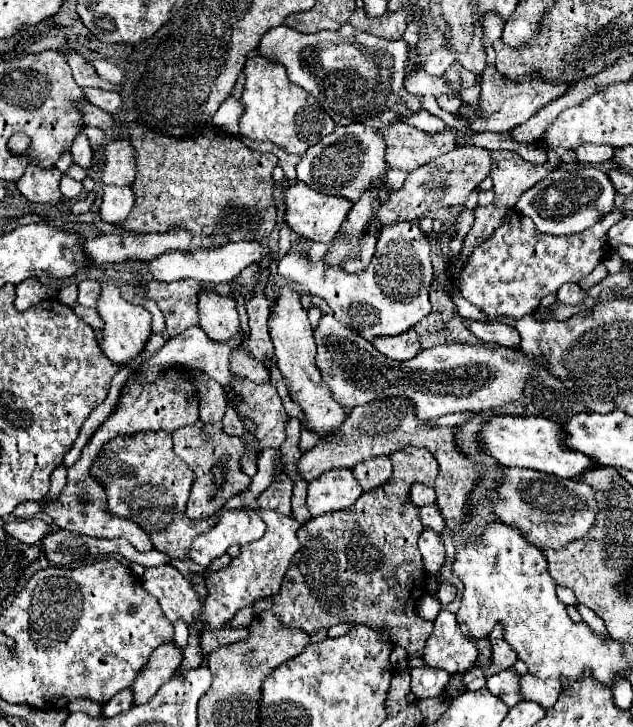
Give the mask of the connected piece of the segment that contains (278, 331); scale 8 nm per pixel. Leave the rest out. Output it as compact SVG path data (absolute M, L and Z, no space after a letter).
M282 286L278 290L276 304L272 306L272 314L268 318L268 332L274 342L278 368L282 372L290 398L304 410L304 418L310 424L310 428L318 432L322 438L328 436L330 432L342 426L342 422L346 420L346 414L342 406L328 394L328 386L324 386L324 380L320 378L320 370L316 370L316 364L314 364L316 342L312 338L308 312L302 308L300 292L296 292L296 288Z

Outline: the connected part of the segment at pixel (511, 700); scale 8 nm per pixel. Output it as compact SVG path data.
M506 670L506 672L500 672L500 674L494 674L488 678L488 688L492 694L496 694L498 698L504 700L504 704L508 708L516 706L522 698L520 694L520 684L518 684L518 676L514 670Z

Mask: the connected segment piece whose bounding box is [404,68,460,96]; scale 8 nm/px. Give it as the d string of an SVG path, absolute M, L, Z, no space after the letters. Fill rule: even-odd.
M416 68L416 70L410 70L410 72L412 74L408 74L404 78L404 88L414 96L428 96L428 94L432 94L432 96L438 96L438 94L454 94L454 96L458 96L460 94L456 90L450 90L446 86L444 78L430 76L422 68Z

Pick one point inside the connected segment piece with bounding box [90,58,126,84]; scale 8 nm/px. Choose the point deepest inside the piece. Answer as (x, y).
(108, 71)

